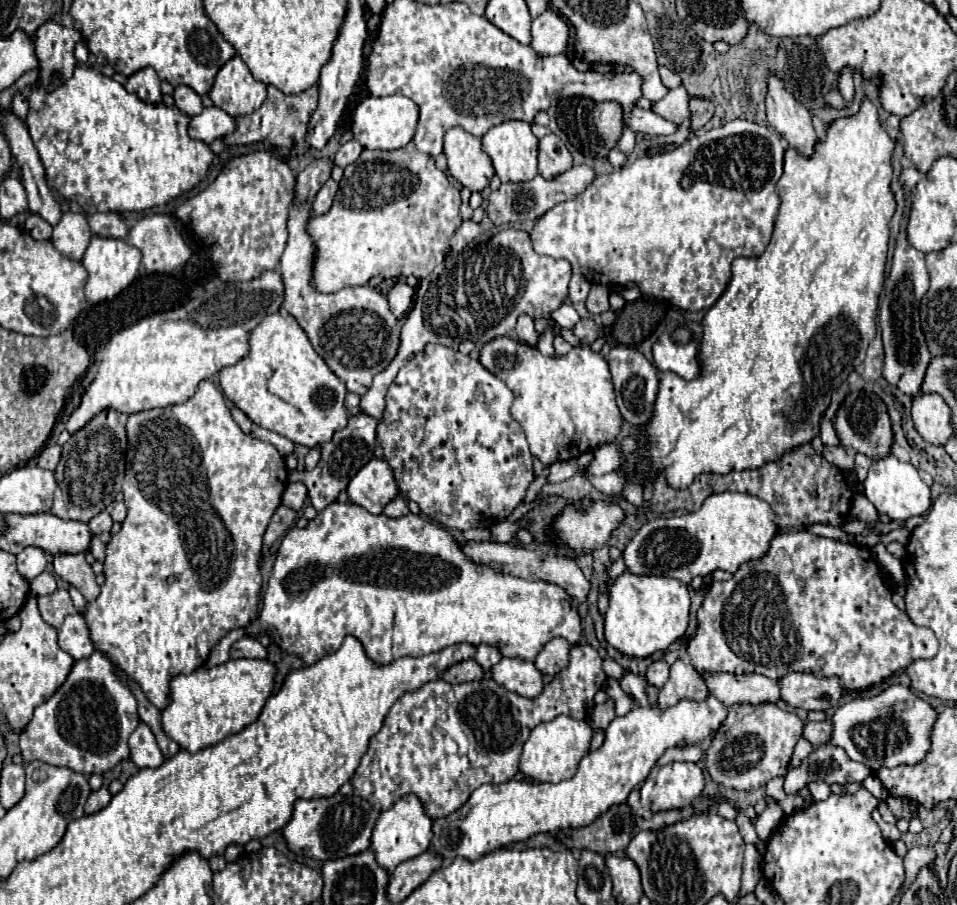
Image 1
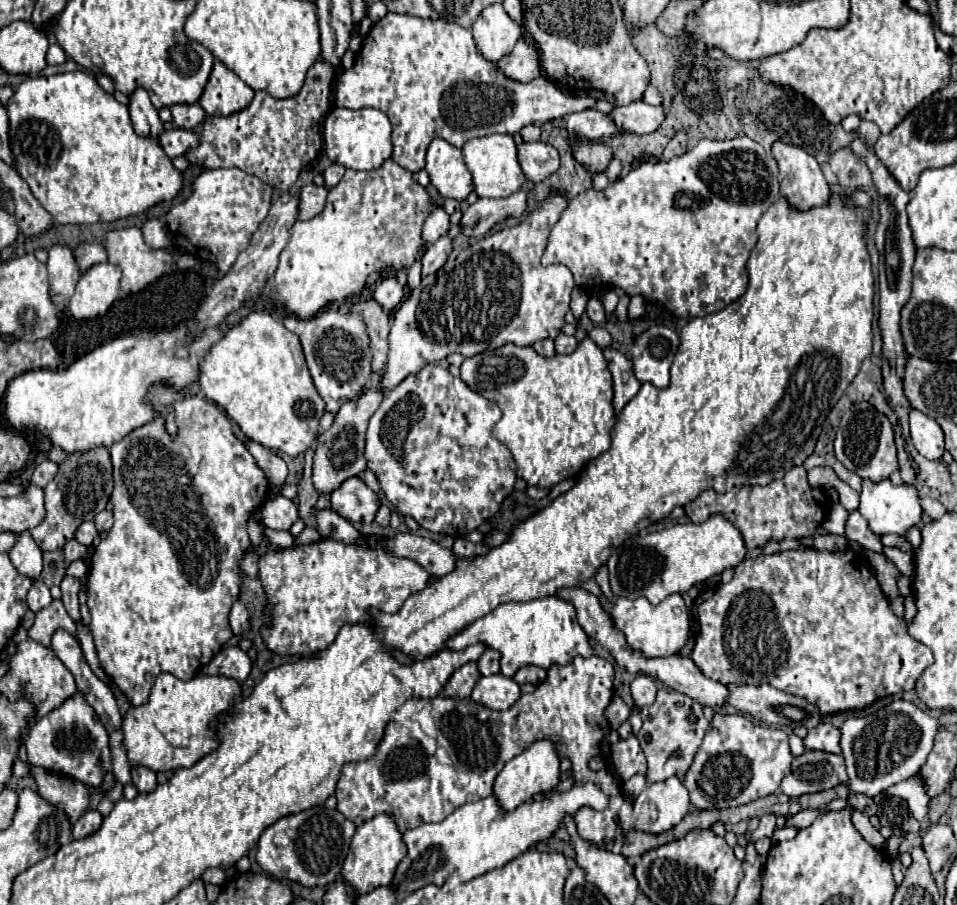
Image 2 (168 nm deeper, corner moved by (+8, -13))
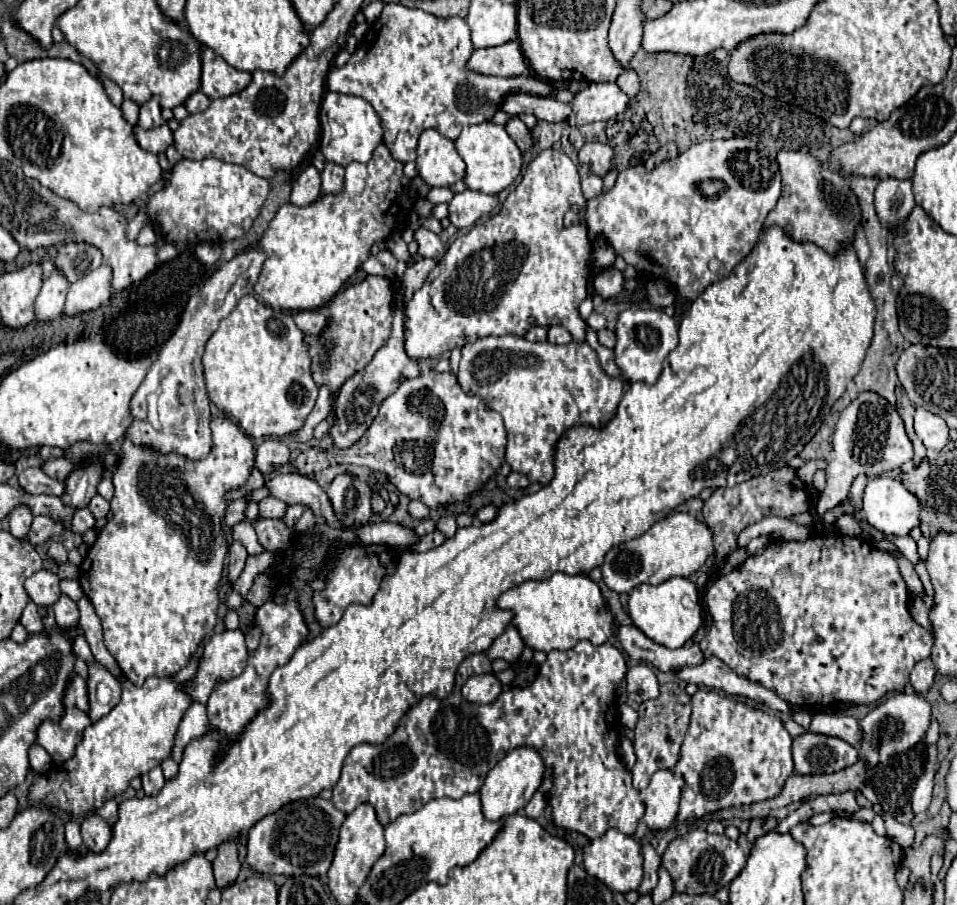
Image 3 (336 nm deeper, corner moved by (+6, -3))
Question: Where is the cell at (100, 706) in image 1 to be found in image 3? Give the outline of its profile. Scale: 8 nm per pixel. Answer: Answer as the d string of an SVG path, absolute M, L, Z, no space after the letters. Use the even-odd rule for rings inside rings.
M66 709L60 723L44 721L38 727L38 745L50 753L54 763L68 761L74 755L78 741L82 739L82 731L90 723L90 717L80 709Z

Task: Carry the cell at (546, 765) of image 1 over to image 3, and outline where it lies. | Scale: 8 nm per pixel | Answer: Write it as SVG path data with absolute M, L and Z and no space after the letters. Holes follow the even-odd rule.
M518 747L514 751L510 751L504 759L500 759L486 775L478 795L482 801L482 813L488 821L498 821L506 815L512 813L520 813L524 811L524 807L528 805L528 801L532 799L532 795L536 793L536 789L542 783L542 775L544 775L544 761L542 757L536 753L536 749L532 747Z

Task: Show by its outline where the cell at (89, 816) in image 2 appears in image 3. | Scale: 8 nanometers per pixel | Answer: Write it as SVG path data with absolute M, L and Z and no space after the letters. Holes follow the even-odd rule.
M96 813L88 815L84 821L82 821L82 839L84 839L84 845L92 851L92 853L102 853L108 843L110 843L110 835L112 835L112 829L110 825Z

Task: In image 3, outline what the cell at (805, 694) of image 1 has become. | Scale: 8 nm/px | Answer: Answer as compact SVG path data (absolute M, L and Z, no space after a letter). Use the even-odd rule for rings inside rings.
M718 657L704 659L700 665L694 665L694 667L680 667L672 673L674 673L674 677L678 677L680 681L686 681L686 683L704 685L710 689L720 689L728 695L744 695L748 699L760 701L766 707L770 707L772 711L782 711L782 713L790 711L790 705L786 701L782 701L774 691L770 691L770 689L762 687L760 683L754 683L746 677L736 675Z

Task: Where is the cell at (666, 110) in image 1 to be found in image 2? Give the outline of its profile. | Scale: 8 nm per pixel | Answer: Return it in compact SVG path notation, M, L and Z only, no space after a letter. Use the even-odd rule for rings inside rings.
M636 101L626 107L616 107L610 115L618 127L636 135L654 133L656 129L660 129L660 121L664 121L662 105L654 107L644 101Z

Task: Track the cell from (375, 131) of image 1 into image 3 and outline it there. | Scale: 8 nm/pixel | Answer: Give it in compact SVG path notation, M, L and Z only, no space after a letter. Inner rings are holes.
M328 91L319 114L320 125L323 126L322 139L320 139L320 151L326 157L326 161L332 161L336 165L346 167L352 161L358 163L368 163L372 151L382 143L382 127L380 127L380 117L372 109L372 105L354 95L342 95ZM330 131L331 139L326 135Z

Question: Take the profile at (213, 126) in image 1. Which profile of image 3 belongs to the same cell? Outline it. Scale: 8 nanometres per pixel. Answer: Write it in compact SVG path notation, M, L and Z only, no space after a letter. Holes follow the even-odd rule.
M136 125L134 127L134 137L136 137L136 143L150 153L166 151L166 147L172 143L172 131L168 129L168 125L154 127L154 129L148 129L148 131L144 131L142 127Z

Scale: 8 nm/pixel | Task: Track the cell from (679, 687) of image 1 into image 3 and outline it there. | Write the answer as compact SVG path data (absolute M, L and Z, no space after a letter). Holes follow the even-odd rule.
M676 681L666 683L660 687L660 697L646 701L638 709L638 725L636 725L636 737L634 737L634 751L636 751L636 765L632 767L632 783L634 789L644 789L652 777L652 773L660 769L672 769L680 755L680 745L686 735L688 723L690 723L690 695L680 689Z

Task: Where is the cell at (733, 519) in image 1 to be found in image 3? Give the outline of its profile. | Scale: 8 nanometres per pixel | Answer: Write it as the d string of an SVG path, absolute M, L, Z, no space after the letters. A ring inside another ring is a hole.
M672 513L654 523L646 533L612 547L602 565L604 583L616 593L630 593L642 583L660 585L670 577L690 577L714 553L712 531L688 513Z

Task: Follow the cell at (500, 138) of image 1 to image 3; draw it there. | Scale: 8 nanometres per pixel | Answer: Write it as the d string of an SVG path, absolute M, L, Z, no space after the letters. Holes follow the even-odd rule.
M490 121L466 127L458 139L454 141L458 155L466 163L466 175L464 175L464 185L472 191L486 193L486 195L496 195L502 189L506 189L522 169L522 153L518 145L508 137L504 125L494 125Z

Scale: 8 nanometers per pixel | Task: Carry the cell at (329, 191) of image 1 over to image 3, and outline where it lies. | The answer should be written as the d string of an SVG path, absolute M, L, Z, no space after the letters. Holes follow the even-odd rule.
M314 165L306 167L296 179L290 195L290 203L294 205L310 205L320 197L320 173Z

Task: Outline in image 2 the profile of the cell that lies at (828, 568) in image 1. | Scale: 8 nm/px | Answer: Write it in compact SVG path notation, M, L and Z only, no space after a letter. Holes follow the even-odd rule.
M806 547L802 551L784 551L784 553L772 553L772 555L758 555L756 559L746 559L740 563L734 571L732 581L724 583L718 587L718 591L704 601L698 607L698 617L700 617L700 635L696 639L696 645L690 653L690 659L696 663L696 667L704 673L704 677L720 681L724 685L762 685L770 683L772 687L780 691L788 691L792 695L800 695L808 699L810 703L816 703L822 711L822 715L830 713L842 713L842 711L852 711L852 709L862 709L876 701L878 697L894 695L894 693L904 693L912 691L916 679L920 673L932 665L934 657L932 651L926 645L920 645L916 639L912 639L906 631L906 621L898 619L888 605L888 599L884 597L874 573L868 569L868 561L854 551L846 553L832 553L832 551L818 551L814 547Z

